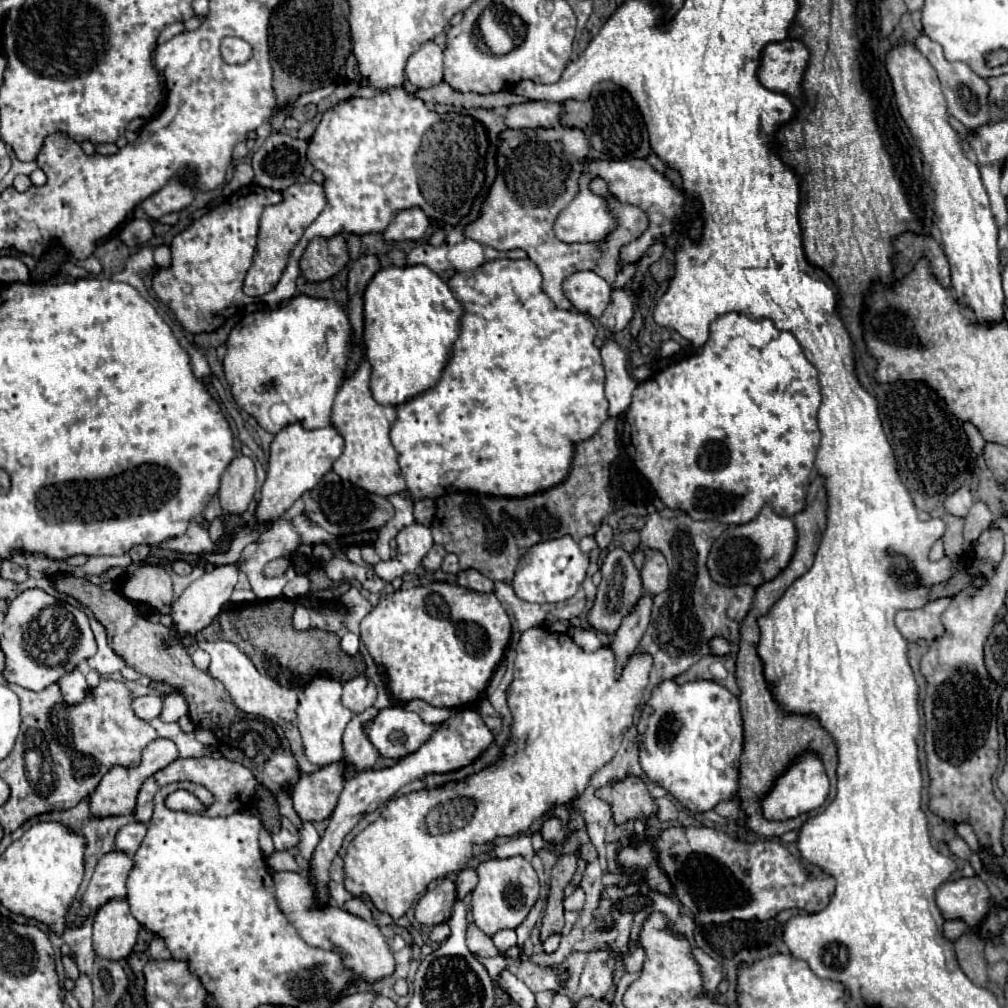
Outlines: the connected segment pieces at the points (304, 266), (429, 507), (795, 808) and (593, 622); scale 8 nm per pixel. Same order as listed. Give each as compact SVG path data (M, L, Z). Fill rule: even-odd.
M313 238L301 256L301 276L309 282L321 282L335 276L349 262L345 238Z
M425 498L415 501L413 514L417 523L429 526L433 516L435 516L436 504L434 499Z
M801 758L797 766L791 766L785 772L785 778L773 786L773 794L765 798L765 818L777 818L777 820L787 820L795 818L803 812L819 808L829 794L829 780L823 768L823 762L817 762L817 758Z
M623 548L611 550L607 554L607 558L601 566L601 572L603 572L603 580L597 586L597 596L595 596L593 608L587 612L587 620L589 620L591 628L613 636L617 632L617 628L621 626L621 620L633 610L633 606L643 596L643 586L641 586L639 570L633 566L633 560L631 560L629 552L625 552Z

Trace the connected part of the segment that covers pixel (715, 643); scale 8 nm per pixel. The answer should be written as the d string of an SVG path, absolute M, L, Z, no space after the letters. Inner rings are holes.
M715 636L709 640L709 648L711 648L711 654L716 656L726 656L731 654L731 644L727 638L723 636Z

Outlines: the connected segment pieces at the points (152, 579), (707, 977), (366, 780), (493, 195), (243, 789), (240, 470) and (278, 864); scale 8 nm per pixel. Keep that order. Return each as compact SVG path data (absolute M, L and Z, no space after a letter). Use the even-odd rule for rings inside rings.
M139 566L135 574L129 576L123 594L131 602L143 602L153 606L157 614L171 614L173 606L171 576L159 566Z
M695 948L693 954L695 954L693 958L695 958L697 966L699 966L699 972L703 976L703 992L709 994L709 992L713 992L719 986L719 982L723 978L721 976L721 966L711 956L703 956L699 948Z
M461 708L461 710L453 710L449 720L445 724L441 724L441 728L413 754L401 758L395 766L389 768L381 768L381 770L363 770L357 772L353 778L349 778L349 782L345 782L345 790L341 792L341 798L337 802L335 812L329 818L329 826L313 854L311 860L311 872L315 878L315 884L319 886L317 898L325 898L325 902L329 900L329 892L327 892L327 882L329 882L329 866L331 860L337 856L343 838L357 826L357 822L371 814L373 810L377 810L381 804L385 804L399 788L403 788L405 784L413 782L413 780L423 780L427 774L447 774L459 768L469 766L471 762L475 762L481 752L485 752L489 748L489 744L493 742L493 732L487 728L487 724L483 722L483 718L469 708Z
M561 126L549 130L505 130L501 134L497 160L499 174L495 184L491 186L479 220L465 228L465 236L483 246L491 246L495 250L525 250L527 256L537 264L539 272L545 276L543 292L555 302L559 310L571 308L571 302L563 296L561 290L561 284L569 274L579 270L593 270L611 284L619 270L619 248L639 238L649 224L647 214L641 208L613 200L611 210L617 218L617 230L609 234L603 244L565 244L555 238L553 222L577 194L577 180L585 168L583 160L587 152L589 142L581 130L569 130Z
M177 758L175 762L171 762L169 766L165 766L163 770L159 770L157 774L153 774L151 778L145 780L145 784L139 790L135 820L147 824L151 814L153 814L153 796L155 796L155 792L165 784L181 782L181 780L191 780L191 782L203 784L215 796L213 810L217 810L219 816L227 816L227 814L237 812L249 800L249 796L255 794L257 784L259 784L249 768L245 768L243 764L237 764L237 762L229 762L227 758Z
M237 456L221 478L219 500L221 500L221 516L209 524L209 536L213 542L219 542L223 536L223 526L227 516L243 514L257 490L255 466L247 456Z
M285 850L285 852L273 852L267 860L269 860L269 866L275 868L277 872L279 872L279 870L299 870L293 854L287 852L287 850Z

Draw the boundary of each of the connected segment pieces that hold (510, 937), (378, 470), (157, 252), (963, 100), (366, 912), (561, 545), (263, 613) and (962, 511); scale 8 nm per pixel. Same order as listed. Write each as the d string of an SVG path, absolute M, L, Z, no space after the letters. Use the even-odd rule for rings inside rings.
M501 930L501 932L497 932L497 934L493 936L493 942L495 942L497 950L503 954L505 950L509 950L511 946L517 944L517 936L515 936L513 930Z
M363 360L357 366L357 370L343 382L341 390L337 392L331 424L343 436L345 448L343 448L343 454L335 460L333 470L341 478L353 482L355 486L367 492L389 496L389 494L397 494L405 490L405 480L397 464L397 452L389 440L389 430L397 414L393 406L381 406L373 400L371 390L369 390L369 378L371 378L371 364Z
M166 245L154 249L154 261L159 268L169 267L171 264L171 251Z
M925 34L917 36L915 48L935 68L935 72L939 76L939 82L941 82L941 88L943 88L943 94L947 98L947 110L949 110L949 114L955 116L957 120L961 120L967 128L979 128L979 126L983 126L989 120L989 102L987 102L989 86L987 86L987 82L981 76L977 76L967 64L963 64L963 62L947 62L943 58L943 48L937 42L933 42L929 36L925 36Z
M353 898L353 900L345 902L345 904L343 904L343 908L345 908L345 910L349 910L351 914L355 914L355 916L359 916L359 918L367 920L367 922L373 922L371 908L367 908L367 904L365 904L361 898Z
M563 536L563 538L549 540L549 542L541 542L537 546L531 546L527 554L521 558L517 572L515 572L515 580L513 580L515 594L527 602L539 602L539 604L567 600L581 586L587 566L589 566L589 556L585 556L579 550L573 538Z
M269 600L269 604L245 606L241 610L225 610L221 612L205 630L199 632L199 640L229 640L237 642L245 654L253 660L257 670L265 676L271 676L277 682L285 682L289 688L307 686L315 676L327 674L333 680L345 682L353 676L361 676L365 672L365 662L361 654L347 656L341 650L339 664L339 636L333 632L323 634L323 630L295 630L293 628L293 602L289 600Z
M961 486L959 490L955 490L953 494L949 494L949 502L947 502L947 510L955 516L965 516L969 512L973 504L973 496L971 496L971 490Z

